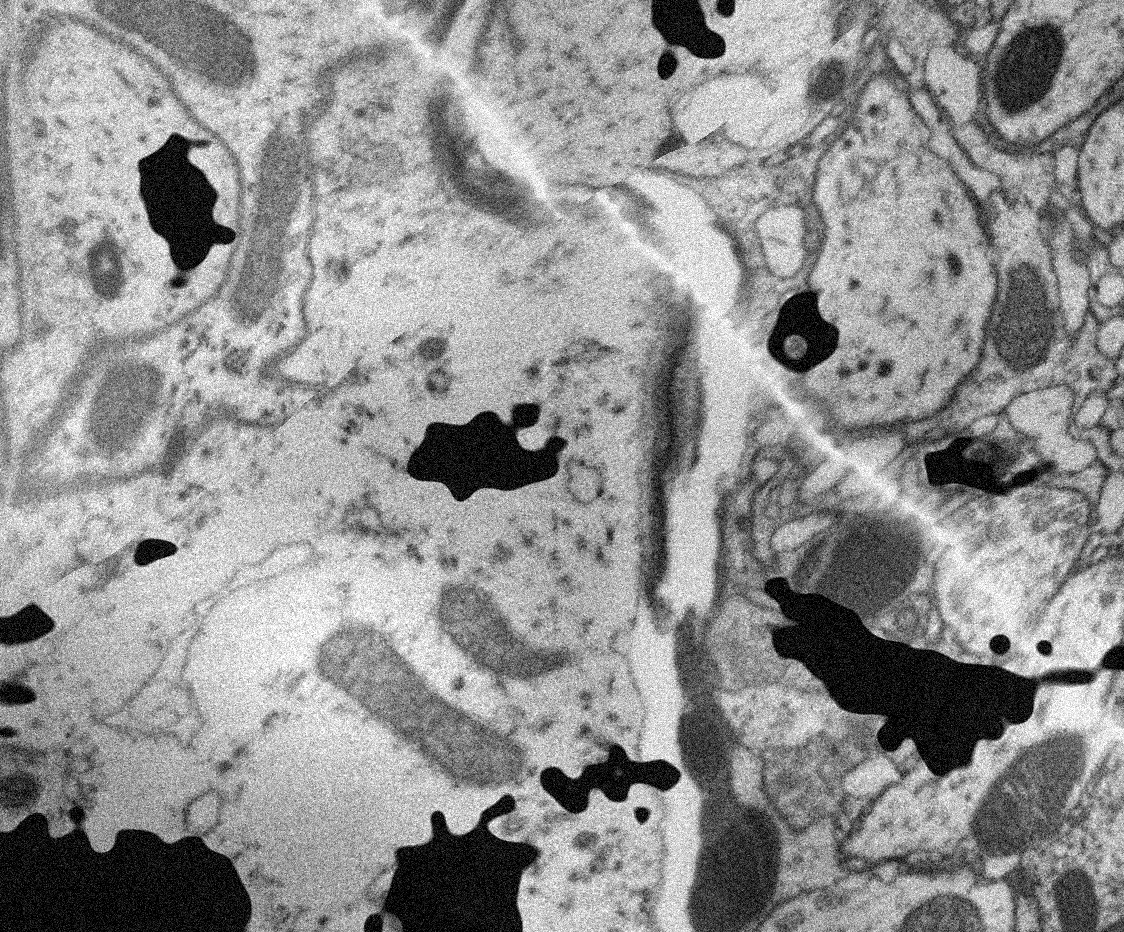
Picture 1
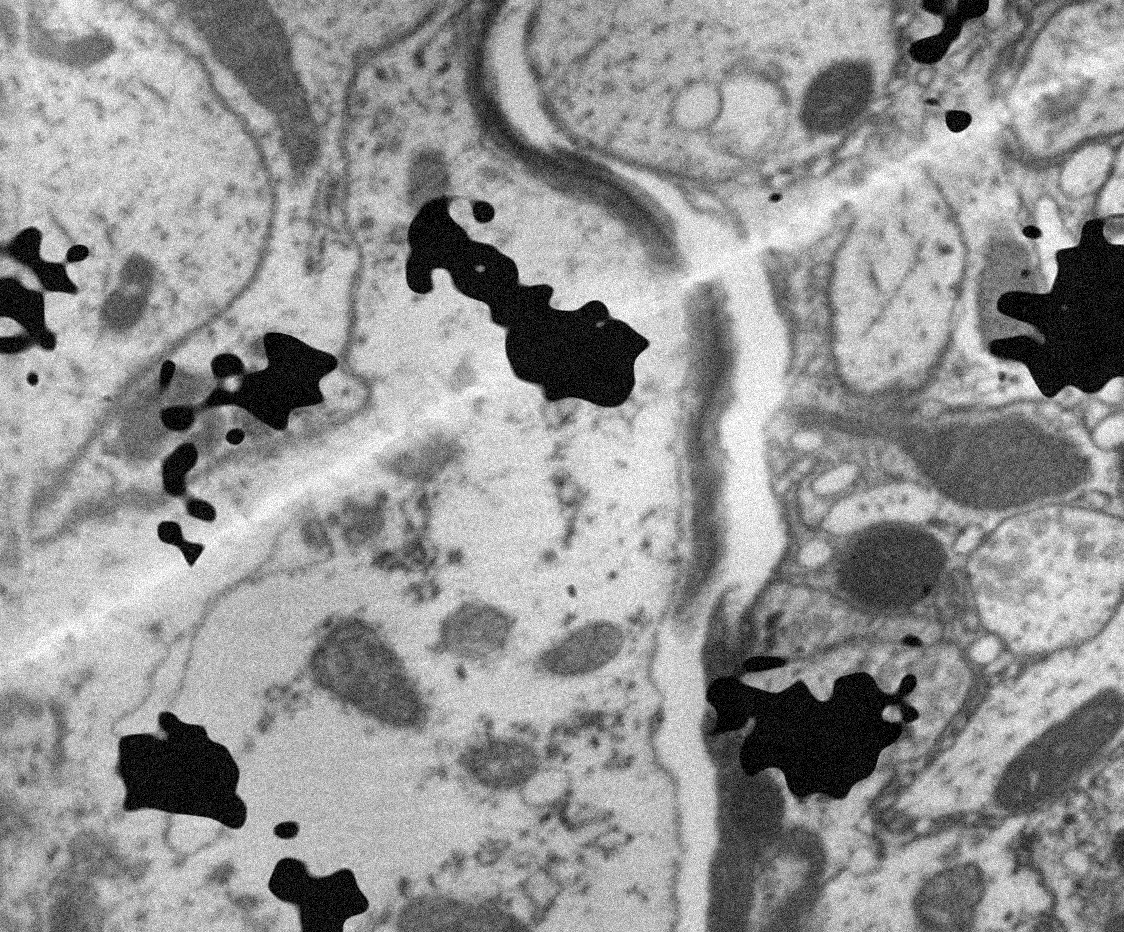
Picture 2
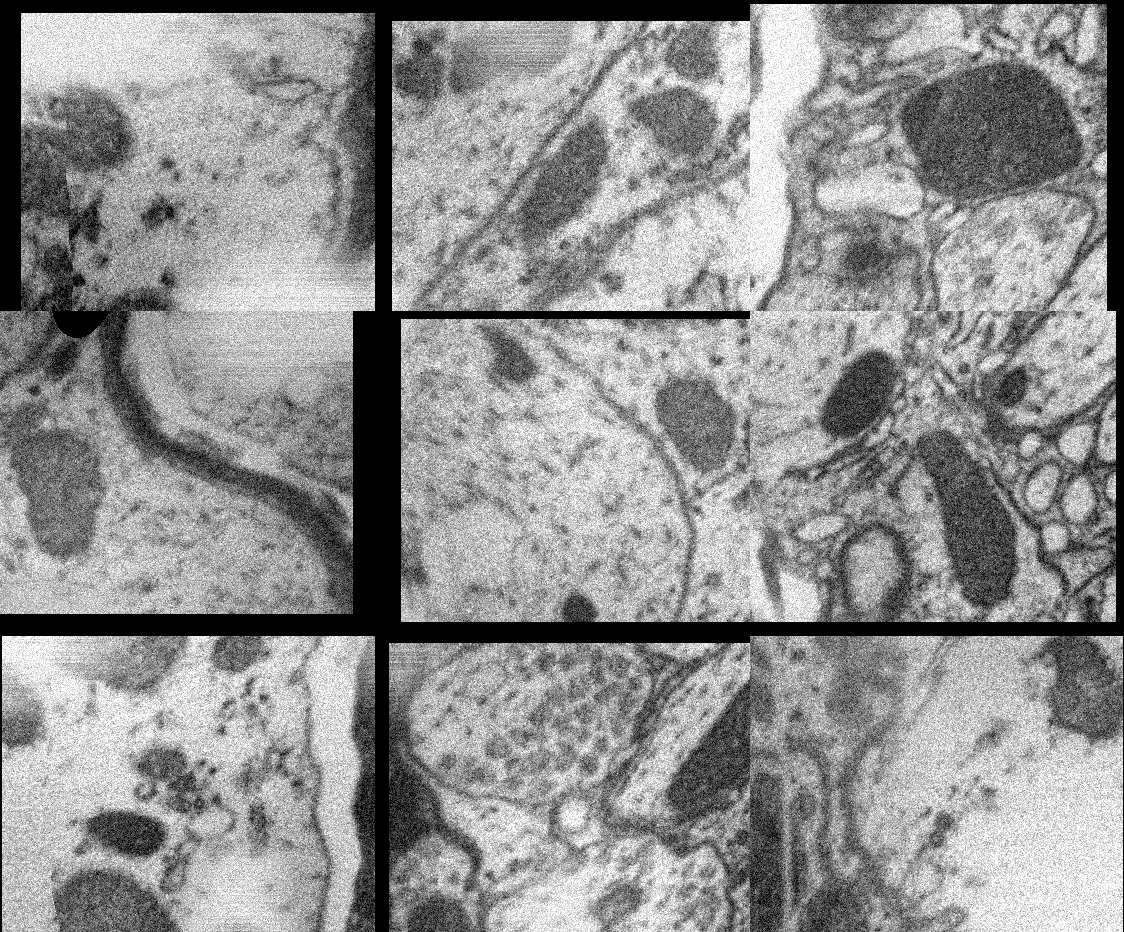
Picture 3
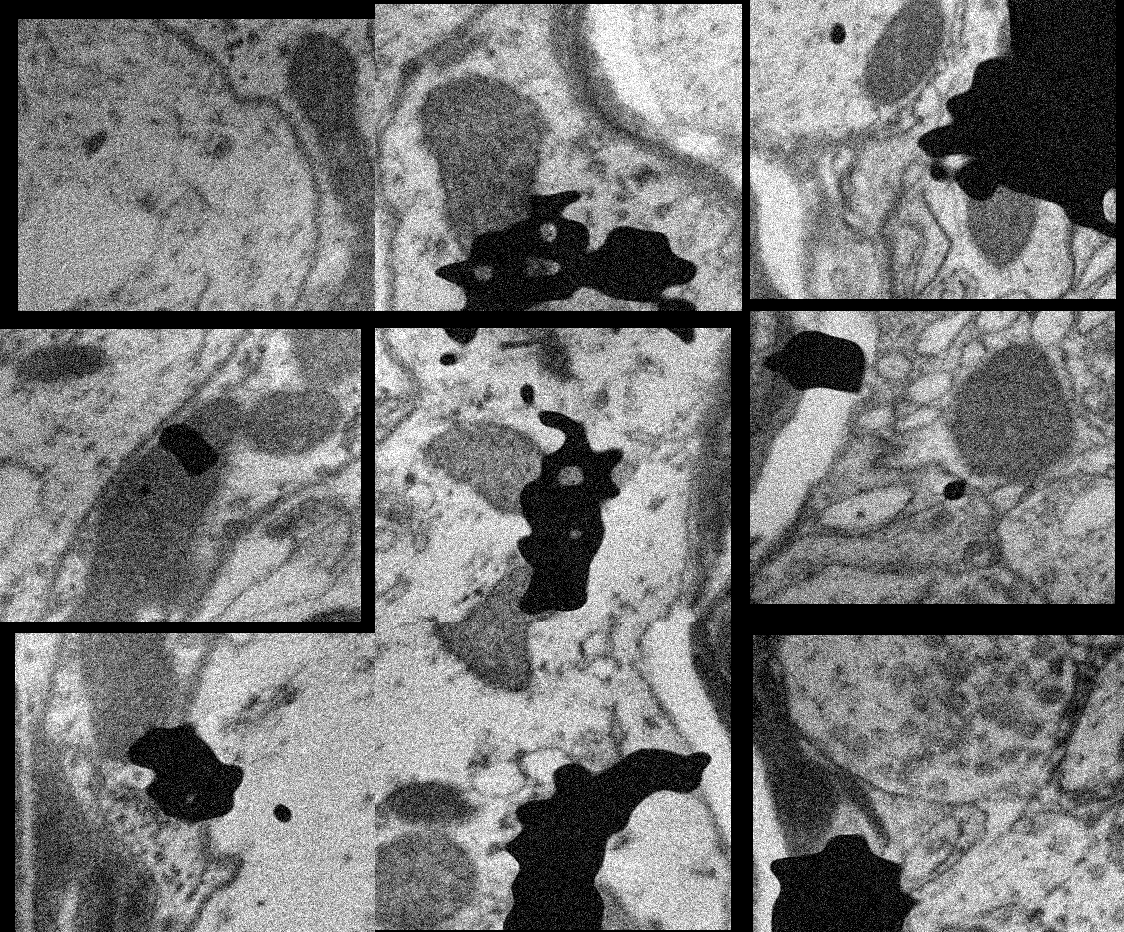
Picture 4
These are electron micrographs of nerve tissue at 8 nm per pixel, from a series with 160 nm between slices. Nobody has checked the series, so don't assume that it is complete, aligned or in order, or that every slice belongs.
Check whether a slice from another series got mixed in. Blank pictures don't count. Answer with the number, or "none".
none

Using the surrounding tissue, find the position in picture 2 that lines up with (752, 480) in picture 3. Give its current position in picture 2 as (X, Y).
(756, 179)

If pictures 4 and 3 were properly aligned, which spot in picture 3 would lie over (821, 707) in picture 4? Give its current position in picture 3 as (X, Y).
(464, 717)

